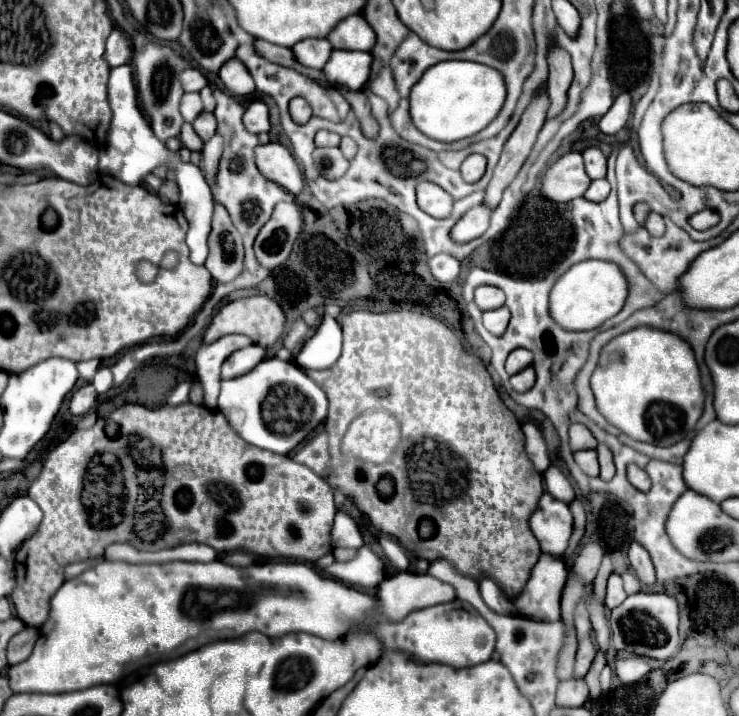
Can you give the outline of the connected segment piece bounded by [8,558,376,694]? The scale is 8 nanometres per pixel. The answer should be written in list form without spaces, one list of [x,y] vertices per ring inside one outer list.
[[[98,560],[94,564],[94,568],[84,570],[80,576],[66,580],[60,590],[52,596],[50,600],[50,614],[48,614],[48,628],[42,628],[40,638],[34,646],[34,652],[22,662],[22,664],[14,664],[8,666],[8,682],[10,688],[14,692],[74,692],[74,690],[82,690],[82,688],[90,688],[94,684],[118,684],[122,678],[126,678],[128,674],[132,674],[134,670],[138,670],[142,664],[154,664],[160,660],[172,660],[178,658],[186,652],[192,652],[208,642],[214,640],[226,640],[226,638],[238,638],[244,636],[246,632],[262,632],[266,636],[282,636],[288,632],[308,632],[308,634],[316,634],[322,638],[340,638],[358,618],[362,618],[364,614],[374,610],[374,596],[370,594],[362,594],[346,584],[340,584],[336,580],[330,580],[328,576],[324,576],[322,572],[318,572],[312,564],[300,561],[274,560],[264,563],[254,563],[246,568],[234,568],[228,566],[220,560],[216,562],[168,562],[168,564],[126,564],[126,562],[110,562],[110,560]]]

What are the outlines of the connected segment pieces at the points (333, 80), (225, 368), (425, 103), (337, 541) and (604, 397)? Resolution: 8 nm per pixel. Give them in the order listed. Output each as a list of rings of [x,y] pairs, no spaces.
[[[332,50],[326,66],[322,68],[330,86],[342,90],[362,90],[370,76],[372,56],[368,52],[346,52],[346,50]]]
[[[256,344],[246,346],[242,350],[236,350],[234,354],[230,354],[224,364],[222,364],[222,378],[234,378],[234,376],[242,376],[246,374],[250,368],[254,368],[254,364],[258,364],[258,360],[266,358],[266,348],[258,348]]]
[[[446,60],[430,66],[422,78],[410,90],[410,118],[412,124],[428,138],[440,142],[454,142],[466,136],[474,136],[502,108],[506,98],[506,86],[502,74],[490,66],[478,62]]]
[[[344,512],[336,514],[330,536],[332,536],[332,548],[334,550],[336,548],[360,548],[364,544],[356,522]]]
[[[640,326],[610,340],[600,352],[590,386],[598,412],[612,426],[638,442],[658,446],[672,446],[692,432],[704,408],[694,352],[684,340],[658,328]]]

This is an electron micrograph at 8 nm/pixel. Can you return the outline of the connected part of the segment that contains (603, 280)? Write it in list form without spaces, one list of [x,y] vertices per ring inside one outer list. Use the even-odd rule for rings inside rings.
[[[584,260],[568,268],[550,290],[550,316],[564,330],[594,330],[608,318],[616,316],[628,296],[628,284],[616,264],[604,260]]]

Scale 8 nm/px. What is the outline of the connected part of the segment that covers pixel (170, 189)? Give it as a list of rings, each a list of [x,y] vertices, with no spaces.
[[[164,180],[164,184],[160,186],[160,190],[158,190],[158,196],[160,196],[160,200],[162,202],[172,202],[172,204],[176,204],[178,202],[178,186],[174,184],[174,182],[170,182],[170,180]]]

